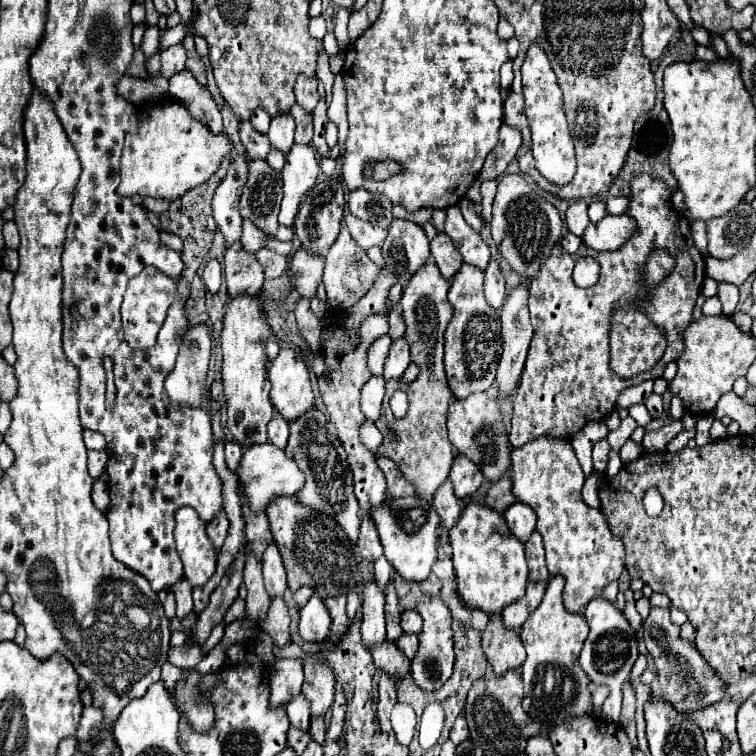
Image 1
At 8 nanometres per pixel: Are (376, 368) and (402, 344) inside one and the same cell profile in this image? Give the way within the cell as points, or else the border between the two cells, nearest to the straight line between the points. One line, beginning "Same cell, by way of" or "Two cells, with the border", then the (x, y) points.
Two cells, with the border (383, 375), (384, 367), (391, 346), (393, 345), (394, 339)

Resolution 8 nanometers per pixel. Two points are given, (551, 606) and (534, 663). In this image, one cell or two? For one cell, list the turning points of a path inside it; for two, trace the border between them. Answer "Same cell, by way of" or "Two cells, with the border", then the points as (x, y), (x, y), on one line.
Same cell, by way of (554, 633)

